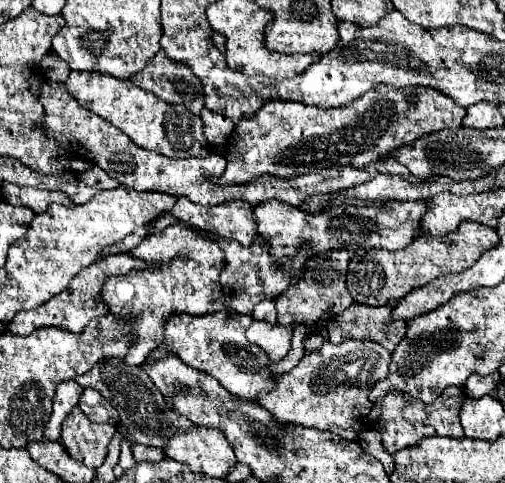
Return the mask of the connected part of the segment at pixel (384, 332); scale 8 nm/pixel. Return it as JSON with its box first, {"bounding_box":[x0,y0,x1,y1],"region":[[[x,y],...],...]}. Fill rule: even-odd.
{"bounding_box":[329,304,407,352],"region":[[[353,304],[345,312],[337,314],[329,324],[329,342],[339,344],[343,338],[355,338],[355,340],[373,340],[393,352],[393,348],[401,342],[405,336],[407,324],[393,322],[391,320],[393,304],[387,306],[365,306],[365,304]]]}

